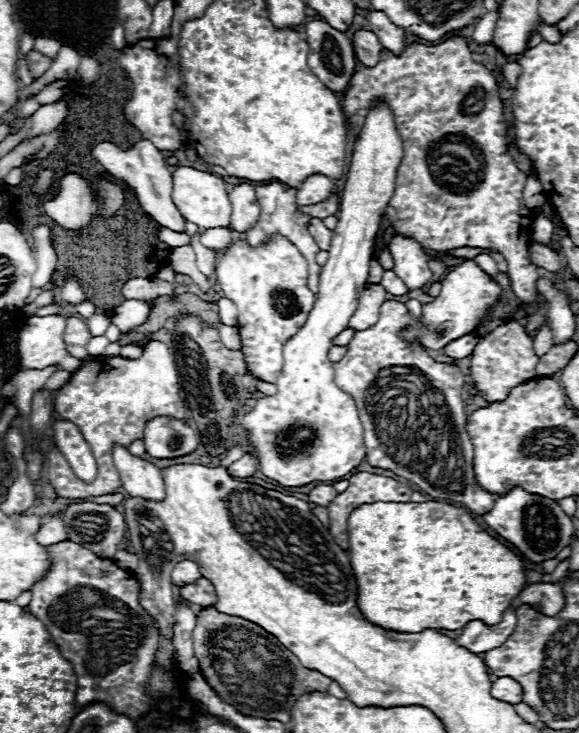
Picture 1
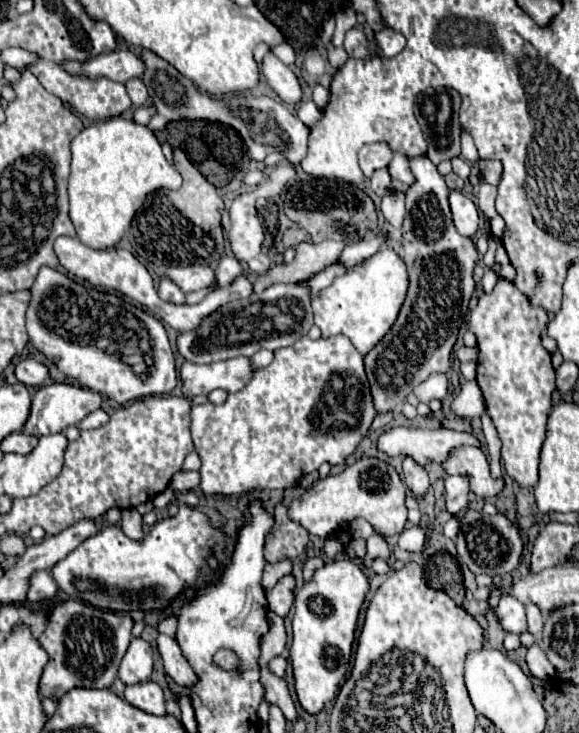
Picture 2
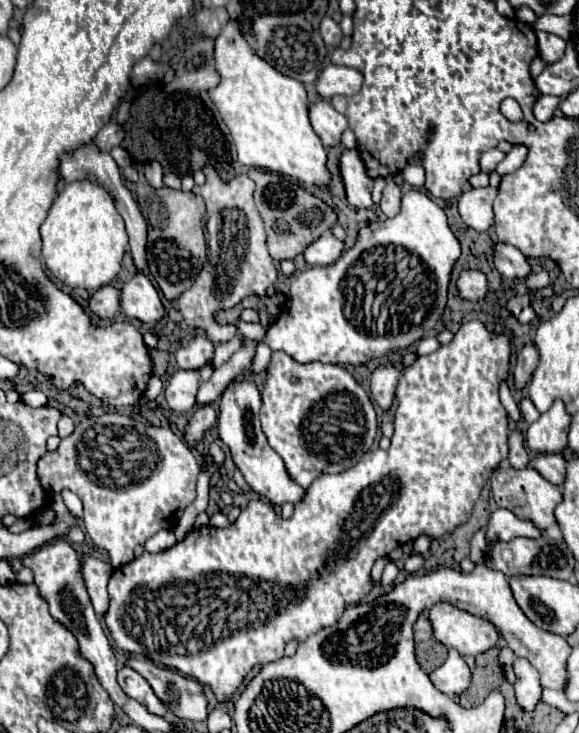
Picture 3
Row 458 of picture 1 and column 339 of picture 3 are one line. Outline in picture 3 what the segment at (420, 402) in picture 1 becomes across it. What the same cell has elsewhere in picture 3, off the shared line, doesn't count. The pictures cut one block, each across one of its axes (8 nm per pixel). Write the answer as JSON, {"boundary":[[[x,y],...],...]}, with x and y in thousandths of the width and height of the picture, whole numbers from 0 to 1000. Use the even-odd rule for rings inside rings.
{"boundary":[[[473,480],[470,497],[459,505],[449,576],[466,608],[487,622],[497,647],[525,666],[532,666],[553,647],[584,647],[608,638],[625,625],[625,619],[642,611],[653,587],[649,562],[636,538],[598,502],[556,494],[515,497],[491,480]]]}

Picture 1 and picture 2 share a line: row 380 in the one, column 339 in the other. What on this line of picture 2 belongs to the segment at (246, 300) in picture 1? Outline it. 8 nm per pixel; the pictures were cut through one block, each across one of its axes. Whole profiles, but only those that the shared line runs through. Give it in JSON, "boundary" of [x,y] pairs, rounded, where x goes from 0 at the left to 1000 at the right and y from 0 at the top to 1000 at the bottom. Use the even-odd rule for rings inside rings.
{"boundary":[[[573,360],[573,363],[566,363],[563,368],[556,368],[553,374],[546,374],[542,379],[535,379],[532,382],[532,387],[535,387],[535,393],[539,393],[539,404],[546,404],[553,396],[560,396],[563,390],[570,390],[570,385],[580,379],[580,377],[587,377],[587,374],[598,374],[598,366],[591,366],[587,360]]]}

